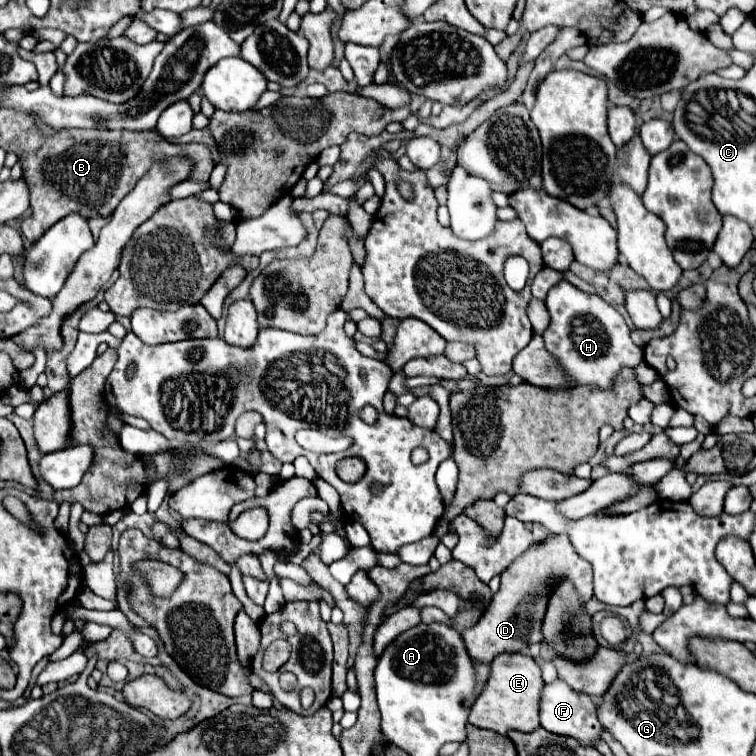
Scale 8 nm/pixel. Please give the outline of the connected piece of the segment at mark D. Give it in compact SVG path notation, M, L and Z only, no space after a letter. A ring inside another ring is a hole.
M553 535L543 543L531 545L511 567L501 573L501 589L493 595L491 605L471 629L461 633L467 651L475 663L491 663L499 653L515 653L531 643L541 643L541 621L547 607L551 585L557 579L571 577L579 597L589 601L593 597L593 569L591 563L581 559L571 547L567 535Z

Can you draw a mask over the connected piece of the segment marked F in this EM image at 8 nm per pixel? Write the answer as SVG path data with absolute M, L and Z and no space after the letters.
M563 681L547 683L543 689L543 699L541 699L541 727L555 733L555 735L567 735L573 737L575 741L583 745L595 745L601 733L605 731L597 719L597 705L591 697L571 689Z

